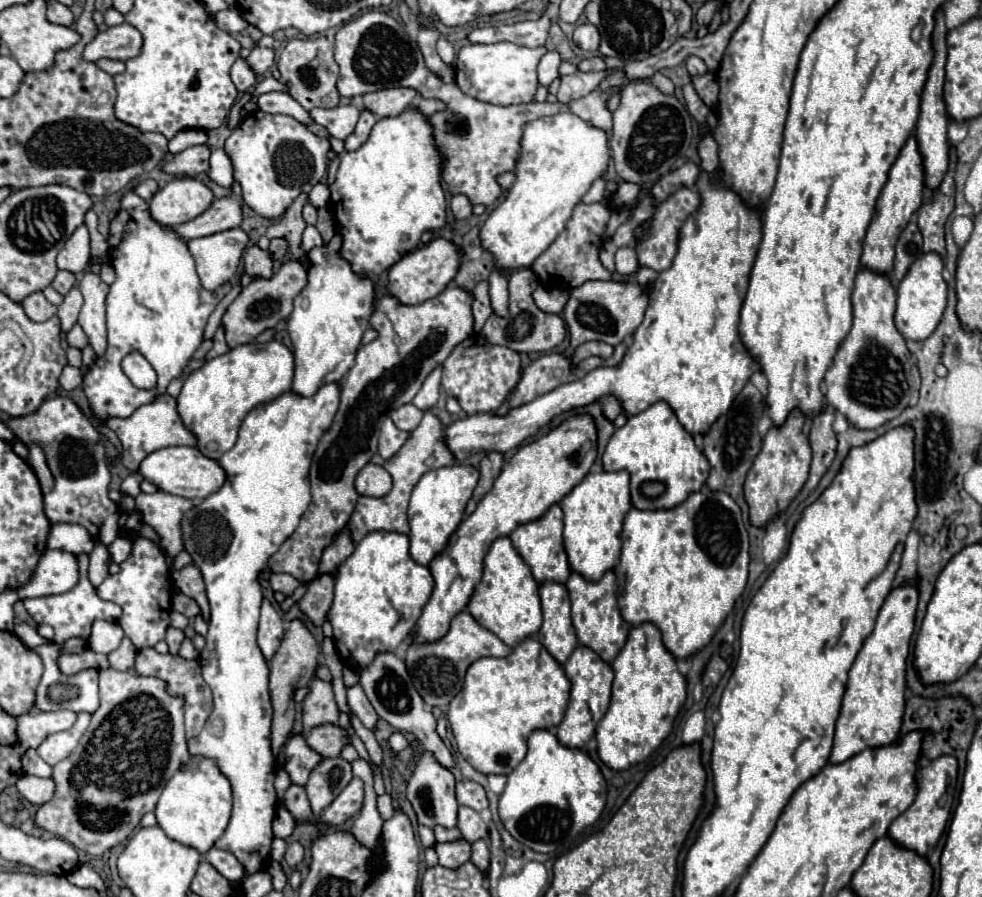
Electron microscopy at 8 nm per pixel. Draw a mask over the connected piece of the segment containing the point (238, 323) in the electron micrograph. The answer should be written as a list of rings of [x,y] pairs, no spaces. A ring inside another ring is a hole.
[[[291,259],[281,265],[281,269],[271,279],[257,279],[251,285],[247,285],[239,297],[229,305],[229,309],[223,315],[227,345],[233,349],[243,343],[251,343],[259,333],[265,329],[273,329],[281,319],[287,319],[293,311],[293,299],[295,295],[307,285],[307,269]]]

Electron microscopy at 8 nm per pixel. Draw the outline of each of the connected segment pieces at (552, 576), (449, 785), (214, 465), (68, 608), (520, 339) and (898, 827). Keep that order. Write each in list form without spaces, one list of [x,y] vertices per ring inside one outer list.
[[[553,505],[541,519],[519,525],[511,535],[511,543],[517,549],[517,553],[523,557],[523,561],[531,567],[531,573],[535,577],[537,583],[545,583],[545,581],[553,581],[553,583],[565,583],[565,579],[571,575],[569,563],[567,563],[567,555],[563,549],[563,511],[559,505]]]
[[[423,753],[421,761],[417,763],[413,777],[407,783],[407,799],[411,801],[419,825],[435,827],[441,825],[445,829],[453,829],[457,825],[457,799],[455,799],[455,777],[449,769],[439,765],[431,753]]]
[[[197,447],[157,449],[141,461],[137,473],[143,479],[151,481],[157,489],[171,493],[171,495],[185,497],[185,499],[205,499],[205,495],[211,495],[213,491],[217,491],[221,487],[221,483],[225,483],[225,471],[221,471],[221,465],[217,461],[201,455]]]
[[[79,555],[77,557],[79,561],[79,583],[67,591],[67,593],[61,593],[61,595],[47,595],[47,597],[41,597],[41,599],[25,599],[23,605],[25,609],[29,611],[29,615],[33,617],[35,623],[43,625],[51,625],[55,629],[55,637],[53,641],[57,645],[65,643],[65,639],[71,639],[71,637],[81,637],[81,639],[87,639],[89,633],[91,633],[91,623],[95,619],[105,619],[105,621],[117,621],[119,615],[121,615],[121,607],[117,607],[117,603],[111,603],[111,601],[103,601],[97,597],[93,585],[89,583],[87,579],[87,565],[89,565],[89,557],[87,555]]]
[[[517,269],[509,277],[509,317],[491,315],[481,333],[489,343],[509,347],[517,353],[543,353],[557,347],[565,339],[567,329],[561,315],[545,313],[535,305],[531,297],[531,271]]]
[[[941,755],[941,759],[923,763],[915,775],[915,781],[917,781],[915,801],[905,813],[901,813],[891,823],[887,837],[893,839],[899,847],[915,851],[921,857],[927,857],[931,853],[931,849],[937,845],[937,841],[943,835],[947,821],[951,817],[953,793],[955,793],[955,783],[957,783],[957,759],[953,759],[949,755]]]

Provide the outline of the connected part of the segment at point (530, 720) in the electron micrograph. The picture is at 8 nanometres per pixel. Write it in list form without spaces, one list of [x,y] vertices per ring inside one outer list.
[[[533,637],[517,645],[509,657],[477,659],[465,675],[461,693],[449,703],[449,725],[459,753],[477,771],[509,775],[527,753],[527,737],[535,729],[557,727],[565,715],[571,683],[563,667]]]

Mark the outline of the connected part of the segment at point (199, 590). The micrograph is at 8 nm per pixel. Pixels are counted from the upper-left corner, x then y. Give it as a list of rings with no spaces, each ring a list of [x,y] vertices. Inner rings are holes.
[[[187,565],[181,571],[173,571],[171,577],[173,577],[173,581],[181,593],[193,597],[199,603],[203,619],[209,619],[209,603],[205,597],[205,583],[203,583],[199,569],[195,565]]]

